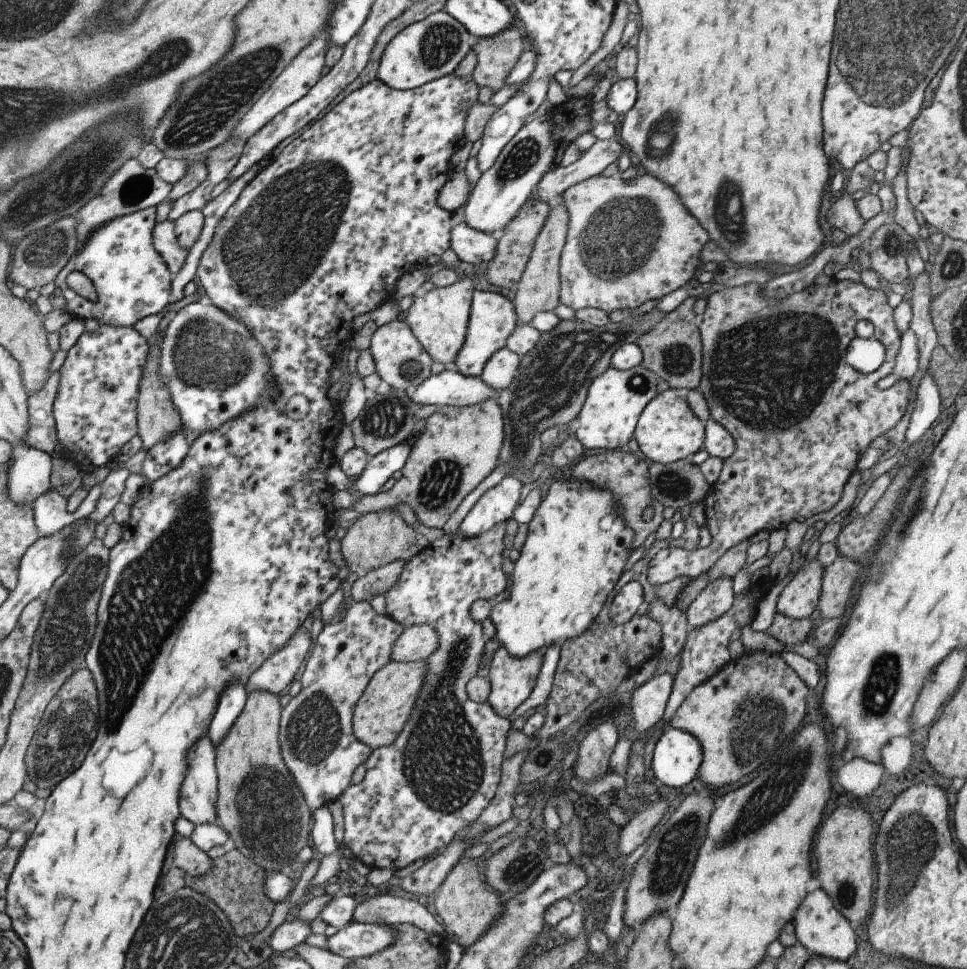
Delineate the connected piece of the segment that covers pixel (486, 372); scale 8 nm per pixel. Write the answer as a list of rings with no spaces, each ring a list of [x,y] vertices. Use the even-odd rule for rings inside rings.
[[[503,347],[488,357],[479,378],[495,391],[504,389],[513,380],[519,361],[519,356]]]

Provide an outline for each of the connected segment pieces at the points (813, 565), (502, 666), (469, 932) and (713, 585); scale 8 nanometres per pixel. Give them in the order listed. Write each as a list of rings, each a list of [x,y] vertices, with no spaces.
[[[816,558],[808,561],[805,568],[799,567],[779,593],[776,612],[788,619],[806,619],[817,606],[824,568]]]
[[[501,646],[494,652],[487,676],[490,693],[486,702],[494,708],[496,715],[508,718],[512,710],[529,696],[542,665],[542,654],[543,650],[539,650],[522,657],[514,657]]]
[[[469,858],[457,861],[449,872],[446,872],[443,882],[431,897],[434,899],[433,910],[445,925],[444,930],[453,934],[455,943],[463,949],[483,934],[492,920],[496,919],[502,907],[498,893],[494,890],[489,892],[485,888],[485,884],[479,878],[477,863]]]
[[[717,577],[702,588],[683,612],[689,629],[708,623],[729,610],[733,597],[731,581],[729,577]]]

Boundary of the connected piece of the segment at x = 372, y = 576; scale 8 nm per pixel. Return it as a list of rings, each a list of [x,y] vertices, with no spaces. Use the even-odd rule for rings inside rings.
[[[396,560],[368,570],[363,576],[357,577],[349,592],[352,600],[355,603],[361,601],[369,603],[373,596],[383,595],[397,582],[405,563],[404,560]]]

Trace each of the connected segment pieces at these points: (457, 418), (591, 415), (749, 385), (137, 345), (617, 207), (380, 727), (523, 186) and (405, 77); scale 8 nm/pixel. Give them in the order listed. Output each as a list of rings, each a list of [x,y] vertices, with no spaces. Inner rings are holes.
[[[494,398],[463,408],[437,407],[426,418],[424,432],[417,434],[408,459],[400,468],[401,477],[387,491],[359,496],[350,509],[357,514],[396,511],[402,502],[409,506],[420,524],[441,528],[461,500],[498,465],[503,435],[503,417]]]
[[[640,364],[627,370],[606,368],[587,387],[586,397],[574,420],[573,435],[585,448],[585,452],[614,451],[624,449],[645,405],[655,395],[657,378]]]
[[[832,279],[827,285],[810,285],[800,292],[793,292],[790,295],[778,295],[777,299],[764,299],[760,293],[760,288],[763,284],[747,283],[739,286],[727,287],[725,290],[714,288],[707,293],[707,302],[705,304],[702,321],[698,326],[700,332],[700,341],[702,344],[702,361],[701,361],[701,376],[696,391],[704,396],[705,402],[710,412],[710,418],[721,424],[723,428],[733,437],[734,451],[729,458],[722,462],[722,468],[717,476],[717,479],[710,484],[708,491],[703,497],[703,514],[705,518],[705,526],[710,534],[711,542],[708,546],[696,550],[682,550],[678,548],[665,548],[660,552],[655,553],[649,561],[646,570],[646,579],[650,585],[660,585],[671,579],[685,575],[690,578],[690,582],[703,570],[707,570],[715,564],[715,561],[728,548],[735,546],[737,543],[748,539],[759,530],[775,530],[776,528],[784,527],[789,521],[795,518],[809,518],[813,514],[819,514],[824,510],[828,510],[833,506],[841,496],[843,485],[856,468],[855,464],[859,460],[861,454],[869,446],[869,442],[873,438],[881,434],[885,434],[887,430],[891,430],[905,410],[908,401],[908,381],[899,379],[894,382],[889,388],[879,390],[876,387],[876,382],[883,377],[889,376],[893,372],[896,352],[900,345],[900,334],[895,328],[892,319],[892,308],[886,301],[887,294],[881,289],[872,289],[864,286],[861,281],[848,281],[843,279],[837,281]],[[858,320],[867,320],[873,325],[873,334],[871,336],[879,339],[879,342],[884,346],[884,359],[873,372],[863,374],[851,368],[845,362],[844,352],[849,344],[849,341],[855,337],[853,327]]]
[[[99,325],[93,334],[82,332],[75,344],[66,352],[60,367],[58,387],[52,402],[52,417],[61,453],[75,464],[84,462],[93,466],[104,466],[109,459],[115,459],[118,450],[132,436],[136,435],[136,394],[146,357],[147,339],[131,327]]]
[[[647,172],[641,175],[635,175],[634,178],[629,180],[623,180],[619,175],[611,177],[595,175],[568,186],[560,195],[567,211],[567,230],[558,262],[560,280],[558,297],[561,304],[571,307],[574,311],[585,307],[593,307],[608,314],[612,310],[621,310],[621,308],[637,308],[637,306],[643,304],[643,302],[647,302],[649,299],[660,298],[664,294],[669,294],[669,292],[673,292],[673,290],[679,287],[685,288],[689,280],[695,278],[693,274],[695,274],[697,262],[700,260],[699,252],[701,252],[703,244],[709,241],[709,236],[697,224],[697,220],[693,220],[693,216],[687,212],[687,208],[685,208],[681,199],[678,199],[675,192],[671,192],[671,188],[665,182],[661,184],[661,180],[657,180],[655,176]]]
[[[425,659],[409,662],[389,660],[387,664],[376,670],[366,684],[363,694],[355,703],[352,712],[352,733],[354,737],[359,742],[370,746],[372,750],[391,744],[409,718],[425,677]]]
[[[537,113],[507,141],[497,155],[495,162],[482,172],[475,182],[464,204],[464,223],[473,230],[482,233],[500,233],[504,226],[518,213],[522,204],[529,198],[538,180],[551,168],[558,166],[565,145],[556,142],[552,136],[552,125],[548,122],[549,113],[539,116]]]
[[[443,10],[431,13],[398,32],[386,44],[377,64],[376,78],[389,88],[402,91],[412,89],[436,78],[453,73],[467,54],[470,34],[450,14]]]

